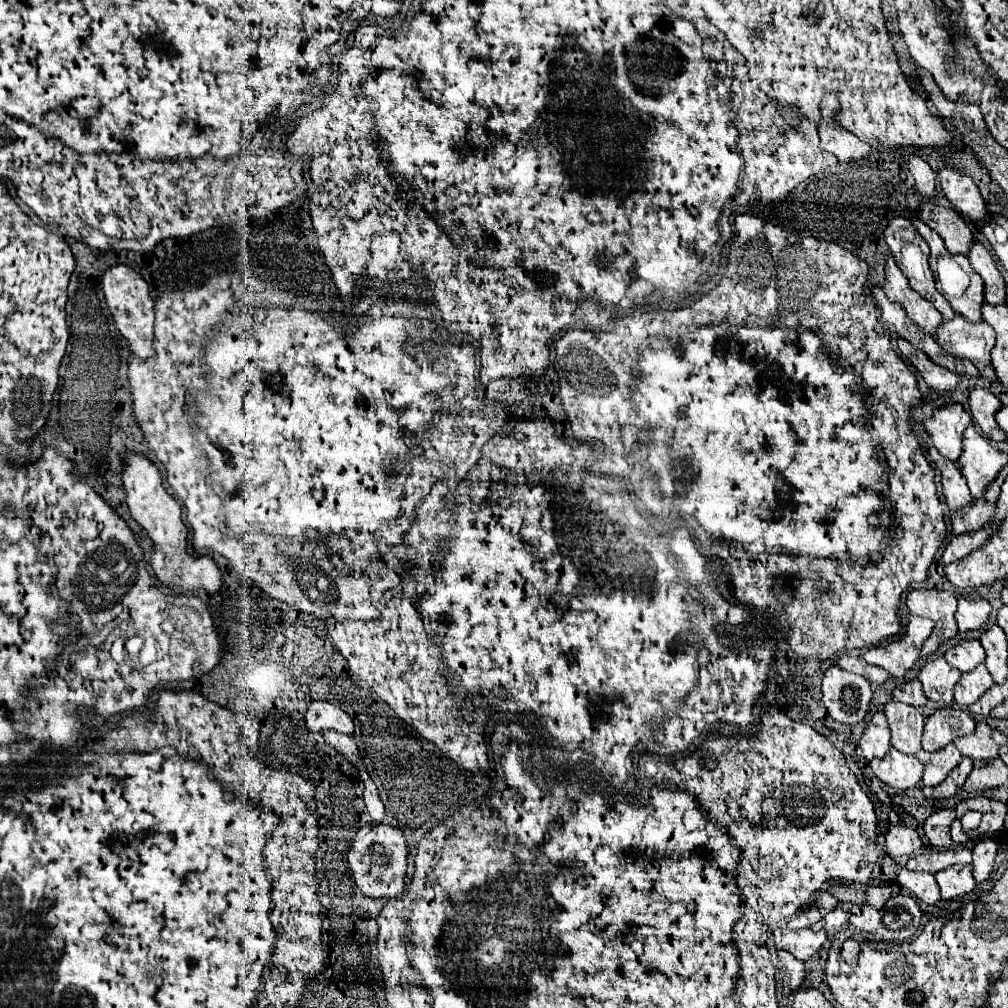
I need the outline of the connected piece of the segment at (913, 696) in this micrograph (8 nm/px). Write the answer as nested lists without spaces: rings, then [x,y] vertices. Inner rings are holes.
[[[915,678],[911,682],[905,682],[901,688],[893,690],[893,700],[915,706],[915,708],[923,708],[927,704],[927,696],[921,690],[921,682]]]

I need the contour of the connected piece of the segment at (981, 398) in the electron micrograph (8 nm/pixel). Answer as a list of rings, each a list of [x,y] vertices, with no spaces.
[[[977,386],[969,396],[969,406],[971,406],[973,420],[979,424],[979,428],[991,440],[997,440],[997,442],[1007,440],[1007,434],[1001,434],[1001,430],[999,430],[999,426],[995,422],[995,410],[1001,408],[1001,402],[993,392],[989,392],[987,388]]]

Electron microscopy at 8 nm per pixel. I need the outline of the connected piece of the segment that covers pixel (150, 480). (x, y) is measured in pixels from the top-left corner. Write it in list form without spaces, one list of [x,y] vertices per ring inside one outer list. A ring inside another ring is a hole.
[[[129,454],[125,458],[123,484],[127,490],[127,504],[131,516],[139,522],[139,526],[153,540],[153,556],[151,566],[157,580],[175,594],[189,594],[197,590],[205,590],[207,594],[217,594],[223,586],[223,574],[211,556],[189,556],[187,548],[187,528],[181,520],[179,504],[167,494],[161,482],[159,470],[141,454]]]

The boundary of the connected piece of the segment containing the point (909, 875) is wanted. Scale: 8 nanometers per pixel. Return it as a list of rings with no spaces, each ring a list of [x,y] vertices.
[[[903,868],[899,872],[897,880],[899,880],[901,888],[905,888],[911,896],[915,896],[917,900],[921,900],[925,904],[935,904],[941,900],[935,876],[931,876],[927,872],[911,872],[911,870]]]

